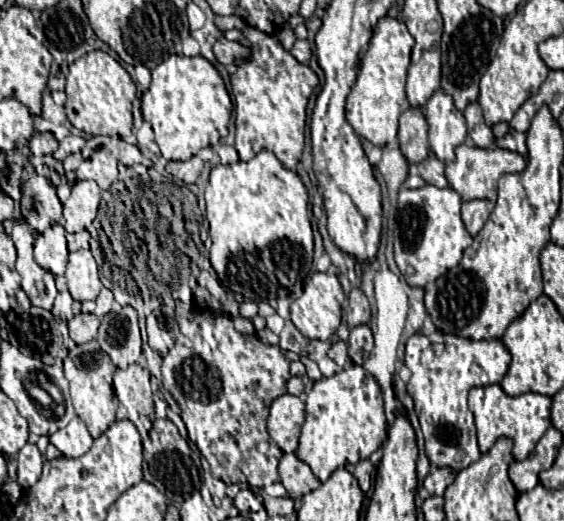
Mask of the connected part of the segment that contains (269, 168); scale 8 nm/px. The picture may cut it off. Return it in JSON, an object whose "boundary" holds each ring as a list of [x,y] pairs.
{"boundary":[[[266,150],[258,152],[250,162],[214,166],[206,186],[206,210],[212,238],[210,262],[220,284],[246,300],[268,302],[288,320],[288,308],[300,298],[304,278],[312,268],[314,246],[308,218],[308,192],[300,176],[286,170]]]}

